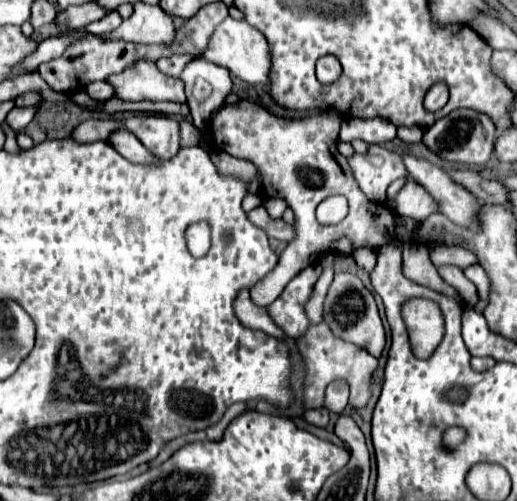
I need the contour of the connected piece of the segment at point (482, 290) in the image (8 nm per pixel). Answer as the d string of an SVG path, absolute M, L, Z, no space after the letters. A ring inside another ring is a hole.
M475 264L475 266L467 266L463 272L465 272L465 276L467 276L471 282L475 282L481 300L487 300L487 298L489 298L489 278L487 278L485 270Z

